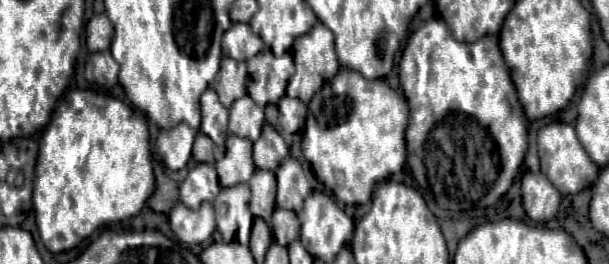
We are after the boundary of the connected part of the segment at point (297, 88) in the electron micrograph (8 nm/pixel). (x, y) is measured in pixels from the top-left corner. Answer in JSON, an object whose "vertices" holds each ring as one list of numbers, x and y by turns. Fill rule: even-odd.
{"vertices":[[317,22,307,34,299,36,293,44,293,60,295,60,295,74,289,80,286,95,291,98,299,98,301,102,309,102,313,94,323,86,321,76,321,64,319,58,323,56,335,56,333,50,333,32]]}

